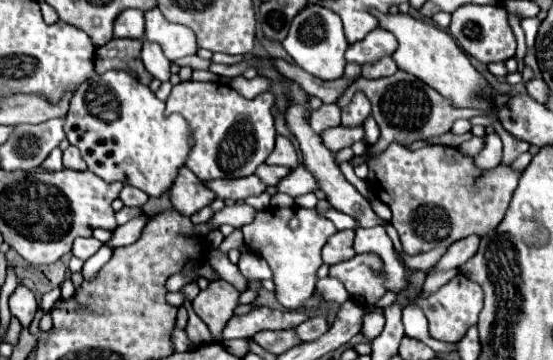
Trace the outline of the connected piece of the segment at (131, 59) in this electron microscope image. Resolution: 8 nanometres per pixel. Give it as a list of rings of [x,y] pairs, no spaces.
[[[111,39],[105,47],[99,47],[95,53],[95,73],[103,75],[111,69],[125,71],[133,75],[139,83],[149,85],[153,75],[141,63],[141,41],[139,39]]]

